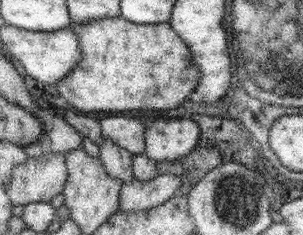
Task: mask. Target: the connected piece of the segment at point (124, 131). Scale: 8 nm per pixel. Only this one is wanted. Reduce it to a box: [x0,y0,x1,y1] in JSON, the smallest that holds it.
[100,117,145,156]

